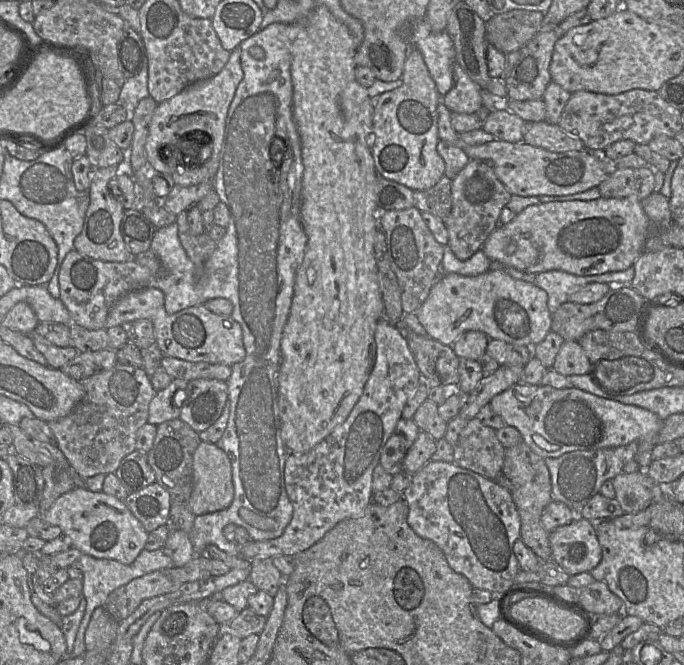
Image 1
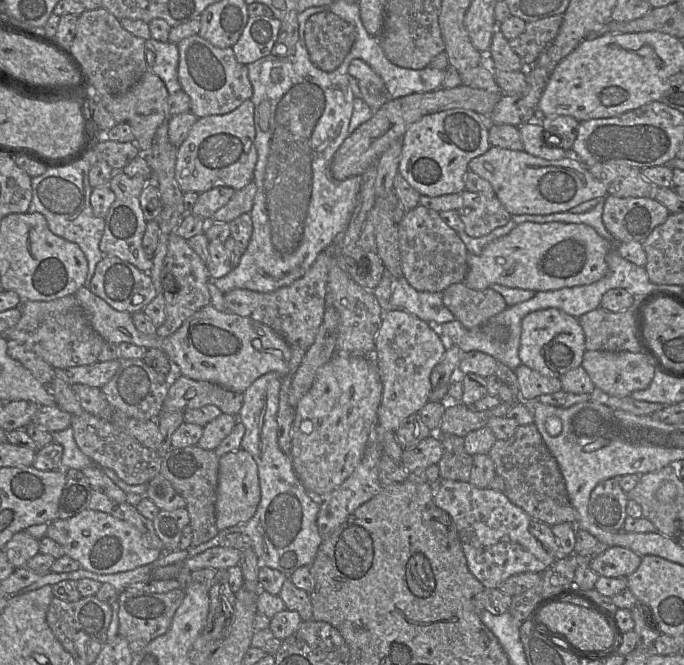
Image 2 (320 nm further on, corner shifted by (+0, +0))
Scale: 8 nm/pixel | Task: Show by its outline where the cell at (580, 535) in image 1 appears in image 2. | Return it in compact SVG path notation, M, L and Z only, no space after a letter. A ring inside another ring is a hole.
M609 546L594 557L589 566L601 576L627 577L638 569L641 561L642 556L629 548Z

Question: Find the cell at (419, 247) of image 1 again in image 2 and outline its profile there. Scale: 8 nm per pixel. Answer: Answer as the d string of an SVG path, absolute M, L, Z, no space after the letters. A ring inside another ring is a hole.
M420 205L405 212L399 223L398 240L402 275L416 290L442 292L448 286L464 281L468 271L469 253L458 233L440 218L438 212Z

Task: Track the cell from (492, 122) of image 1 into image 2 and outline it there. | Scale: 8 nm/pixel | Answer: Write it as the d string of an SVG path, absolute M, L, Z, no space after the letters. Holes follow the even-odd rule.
M536 119L518 128L524 152L546 160L559 160L570 155L569 151L558 147L553 139L547 138L542 125Z

